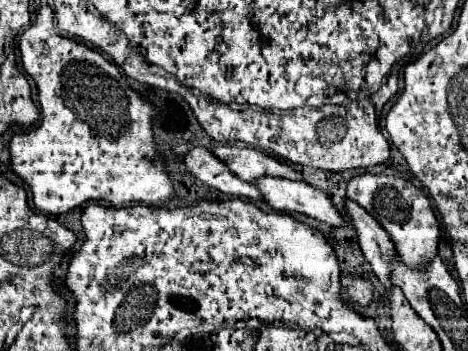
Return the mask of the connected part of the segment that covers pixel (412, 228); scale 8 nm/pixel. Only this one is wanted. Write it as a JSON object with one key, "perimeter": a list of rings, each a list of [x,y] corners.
{"perimeter":[[[359,174],[349,180],[347,198],[355,200],[361,208],[367,210],[367,214],[371,214],[385,228],[405,264],[421,268],[437,254],[437,244],[441,238],[439,222],[433,214],[427,196],[409,180],[387,174]]]}

